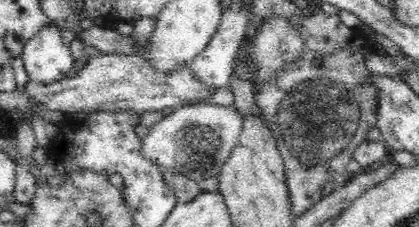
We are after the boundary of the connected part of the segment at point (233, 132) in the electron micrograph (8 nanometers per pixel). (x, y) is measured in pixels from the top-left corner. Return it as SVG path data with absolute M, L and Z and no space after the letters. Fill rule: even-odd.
M208 102L178 106L151 126L148 135L141 139L141 153L158 167L172 168L196 182L219 179L222 167L239 141L242 125L243 116L234 104L222 106Z

